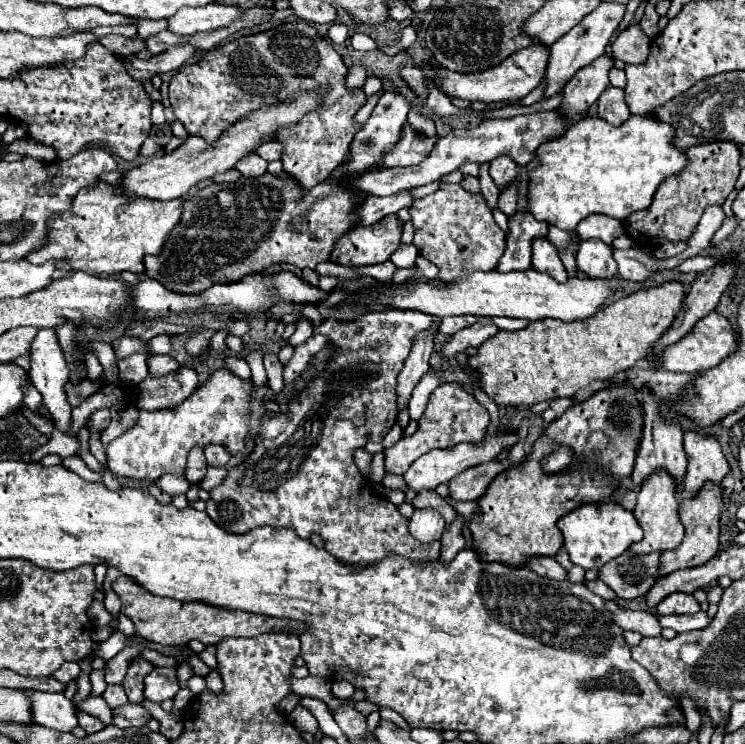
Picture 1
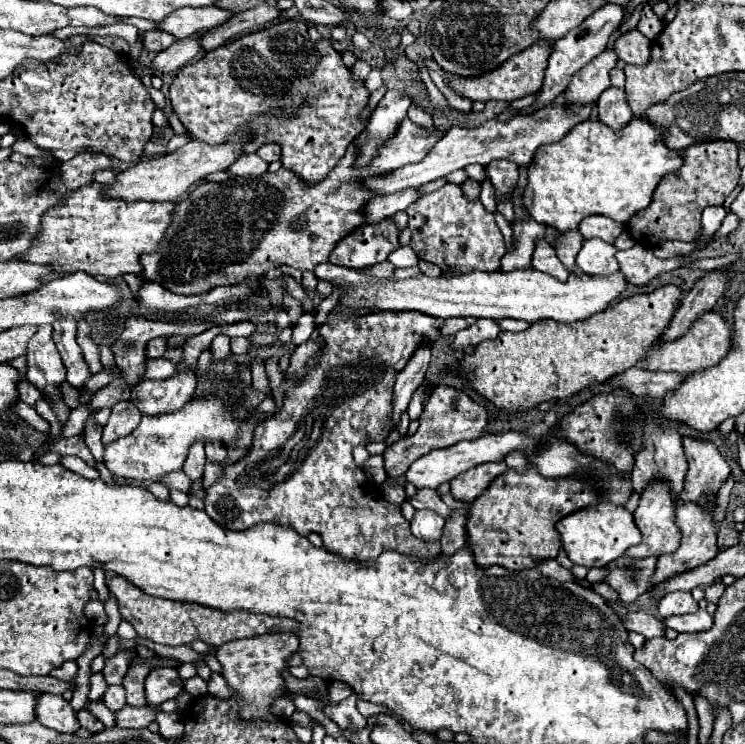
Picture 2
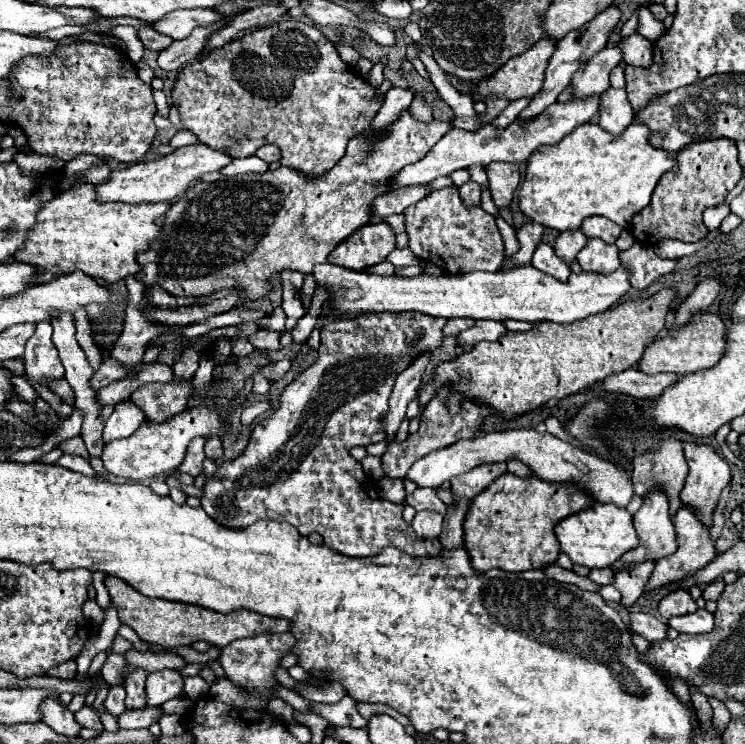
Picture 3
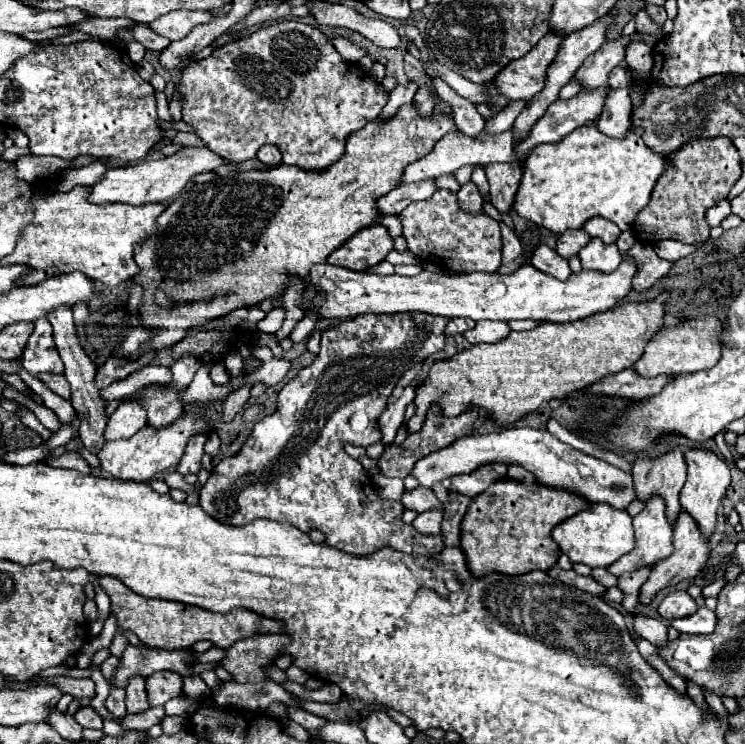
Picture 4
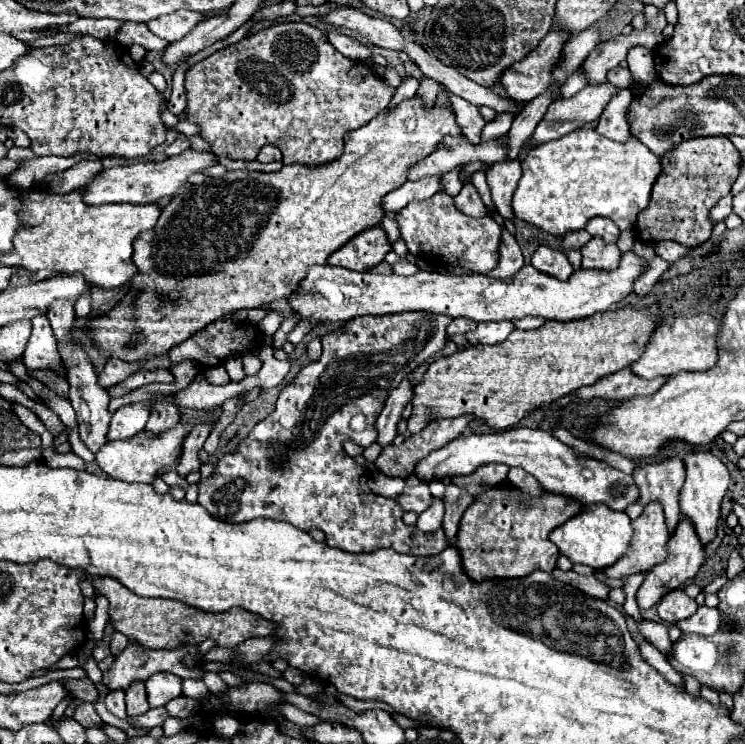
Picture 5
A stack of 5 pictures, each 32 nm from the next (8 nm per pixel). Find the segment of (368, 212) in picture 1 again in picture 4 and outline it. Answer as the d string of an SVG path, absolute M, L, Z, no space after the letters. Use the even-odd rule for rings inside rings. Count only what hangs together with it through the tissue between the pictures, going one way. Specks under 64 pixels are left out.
M422 180L418 184L402 184L378 200L380 214L400 214L410 202L426 200L436 192L434 180Z

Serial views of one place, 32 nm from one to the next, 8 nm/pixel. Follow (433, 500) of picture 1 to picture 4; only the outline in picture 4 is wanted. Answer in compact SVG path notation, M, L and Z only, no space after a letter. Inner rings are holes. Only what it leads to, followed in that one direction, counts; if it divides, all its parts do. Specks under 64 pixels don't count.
M418 486L414 490L406 490L404 496L402 496L402 506L408 508L408 510L416 510L418 514L420 512L426 512L434 506L440 506L440 500L434 496L434 492L426 486Z

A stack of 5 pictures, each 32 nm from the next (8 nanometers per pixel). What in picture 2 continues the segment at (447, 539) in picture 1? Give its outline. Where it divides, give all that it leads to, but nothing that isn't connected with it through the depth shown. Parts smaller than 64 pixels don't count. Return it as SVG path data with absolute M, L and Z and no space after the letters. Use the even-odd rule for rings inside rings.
M452 510L450 518L446 518L444 524L444 532L440 536L440 544L442 544L442 556L452 556L456 550L466 546L466 514L464 510Z

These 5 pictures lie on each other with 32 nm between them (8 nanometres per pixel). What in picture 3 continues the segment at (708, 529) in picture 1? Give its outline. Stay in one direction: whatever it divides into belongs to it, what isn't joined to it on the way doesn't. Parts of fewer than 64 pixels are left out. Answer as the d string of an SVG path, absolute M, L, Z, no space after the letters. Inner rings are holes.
M682 506L678 510L678 514L674 516L674 526L678 530L678 548L676 548L674 554L656 562L654 572L652 572L650 580L646 582L646 588L644 588L646 592L658 590L658 588L668 586L668 584L674 584L674 580L682 580L682 576L690 576L690 572L696 572L696 568L704 568L716 554L714 542L710 538L710 530L694 516L694 512L690 508Z

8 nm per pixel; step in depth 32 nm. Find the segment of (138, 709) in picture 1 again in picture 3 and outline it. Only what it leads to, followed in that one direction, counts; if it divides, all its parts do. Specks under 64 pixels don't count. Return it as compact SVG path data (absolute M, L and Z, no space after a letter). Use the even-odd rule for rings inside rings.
M161 707L140 708L140 710L126 710L118 716L120 728L150 728L162 715Z

